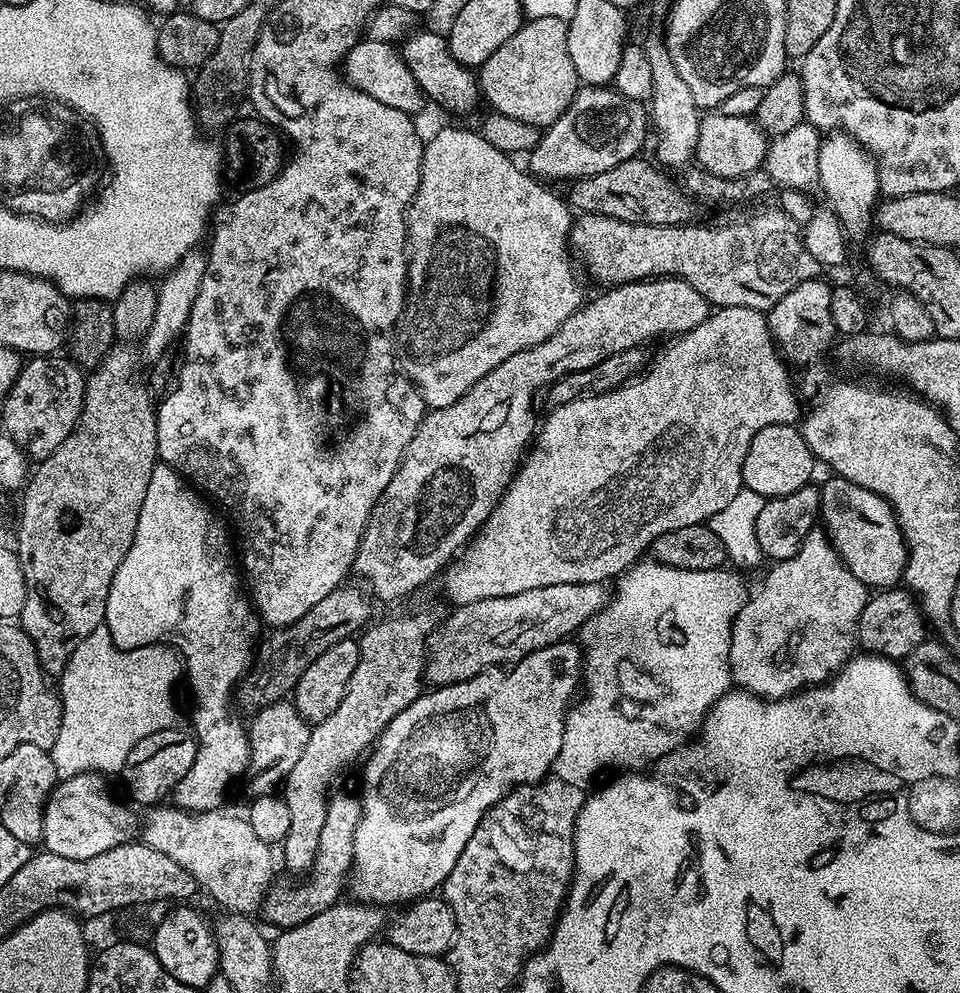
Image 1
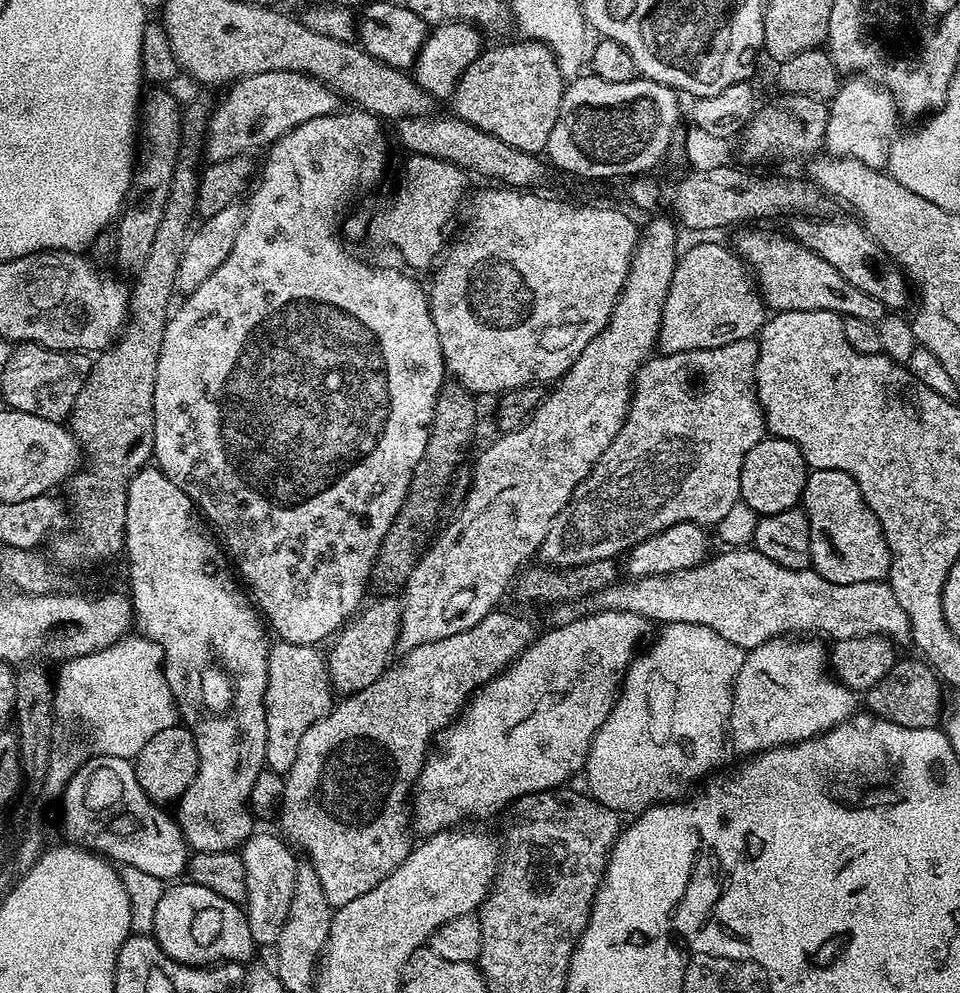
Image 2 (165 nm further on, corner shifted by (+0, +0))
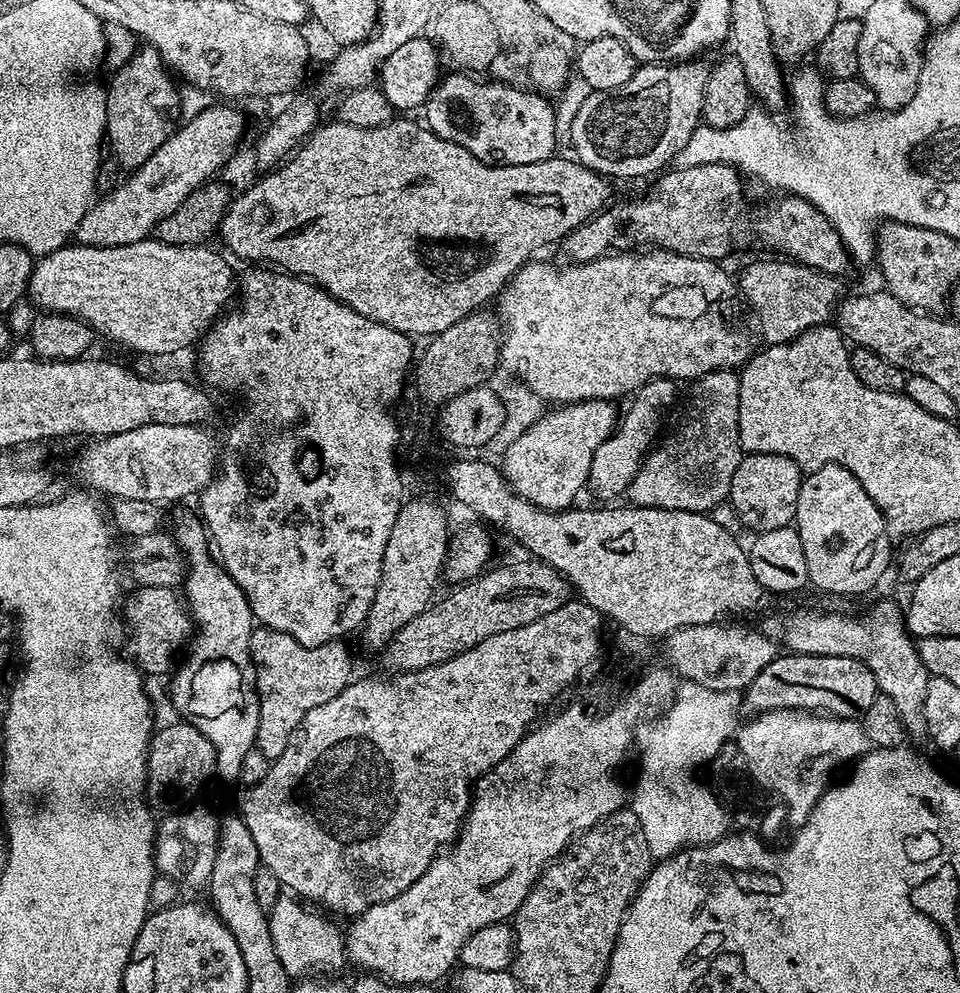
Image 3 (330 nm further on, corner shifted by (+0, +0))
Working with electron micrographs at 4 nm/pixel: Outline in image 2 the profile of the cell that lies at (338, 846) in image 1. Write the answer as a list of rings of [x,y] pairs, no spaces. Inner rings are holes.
[[[500,611],[486,614],[478,626],[470,626],[462,634],[450,634],[450,638],[426,642],[426,646],[403,653],[401,660],[385,668],[366,690],[343,697],[331,712],[302,734],[294,766],[284,776],[284,792],[278,805],[279,831],[289,841],[304,840],[307,863],[318,874],[329,904],[339,906],[362,898],[366,890],[374,890],[382,878],[406,859],[414,840],[408,837],[410,794],[404,788],[413,791],[430,745],[463,712],[474,693],[500,675],[536,639],[538,632],[532,629],[530,621]]]

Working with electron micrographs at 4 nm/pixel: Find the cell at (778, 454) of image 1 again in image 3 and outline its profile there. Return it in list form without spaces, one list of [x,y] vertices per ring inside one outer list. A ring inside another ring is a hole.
[[[749,452],[738,462],[738,470],[734,470],[734,482],[730,482],[728,500],[740,516],[741,525],[745,529],[752,528],[751,531],[753,533],[787,528],[796,519],[798,490],[800,489],[801,479],[802,473],[800,467],[790,458],[786,458],[782,454],[758,454],[757,452]]]

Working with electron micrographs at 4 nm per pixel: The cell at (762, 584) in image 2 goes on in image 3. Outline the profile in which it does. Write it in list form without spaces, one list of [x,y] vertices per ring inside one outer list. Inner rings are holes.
[[[880,600],[873,608],[868,608],[860,617],[847,616],[844,612],[819,612],[816,608],[792,608],[789,612],[776,612],[758,624],[759,631],[770,638],[781,649],[801,656],[845,656],[858,658],[874,674],[874,682],[879,695],[888,696],[896,719],[900,721],[905,733],[923,737],[927,730],[923,717],[923,702],[926,699],[926,686],[929,674],[918,658],[916,640],[910,635],[905,613],[892,600]]]

